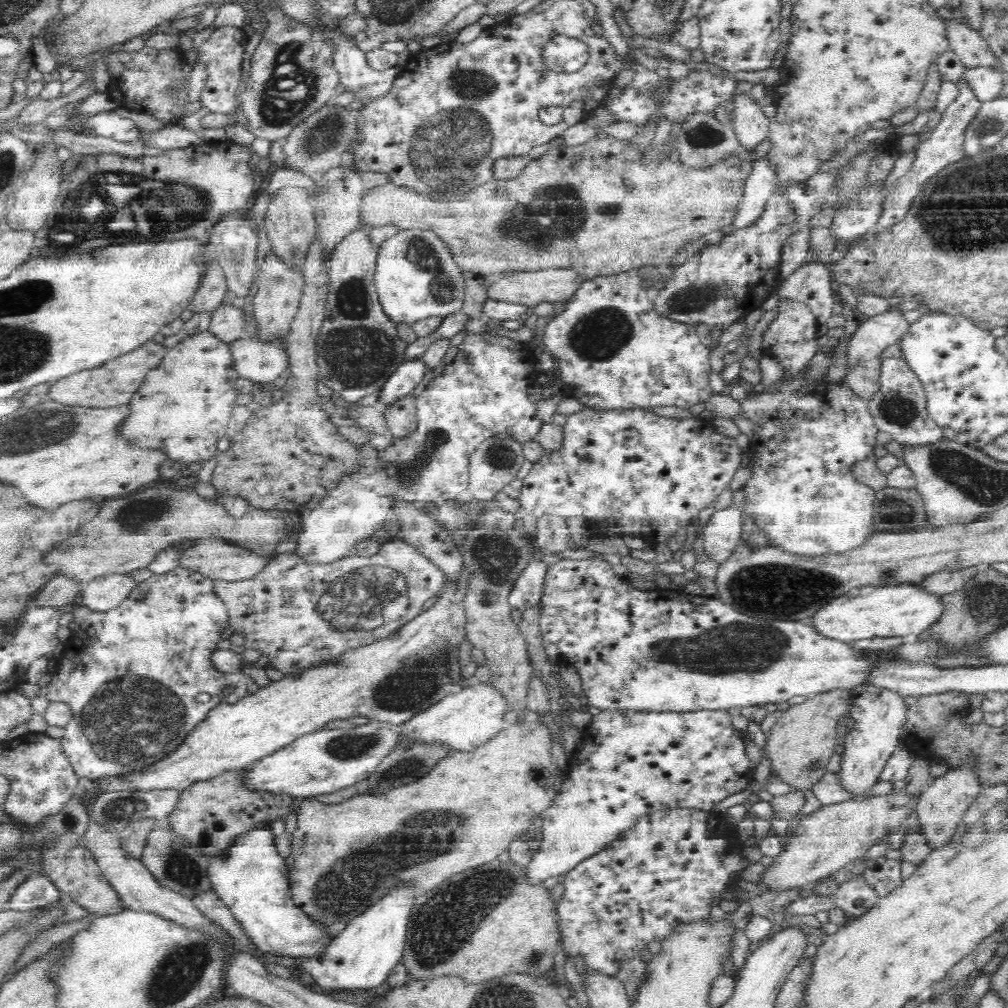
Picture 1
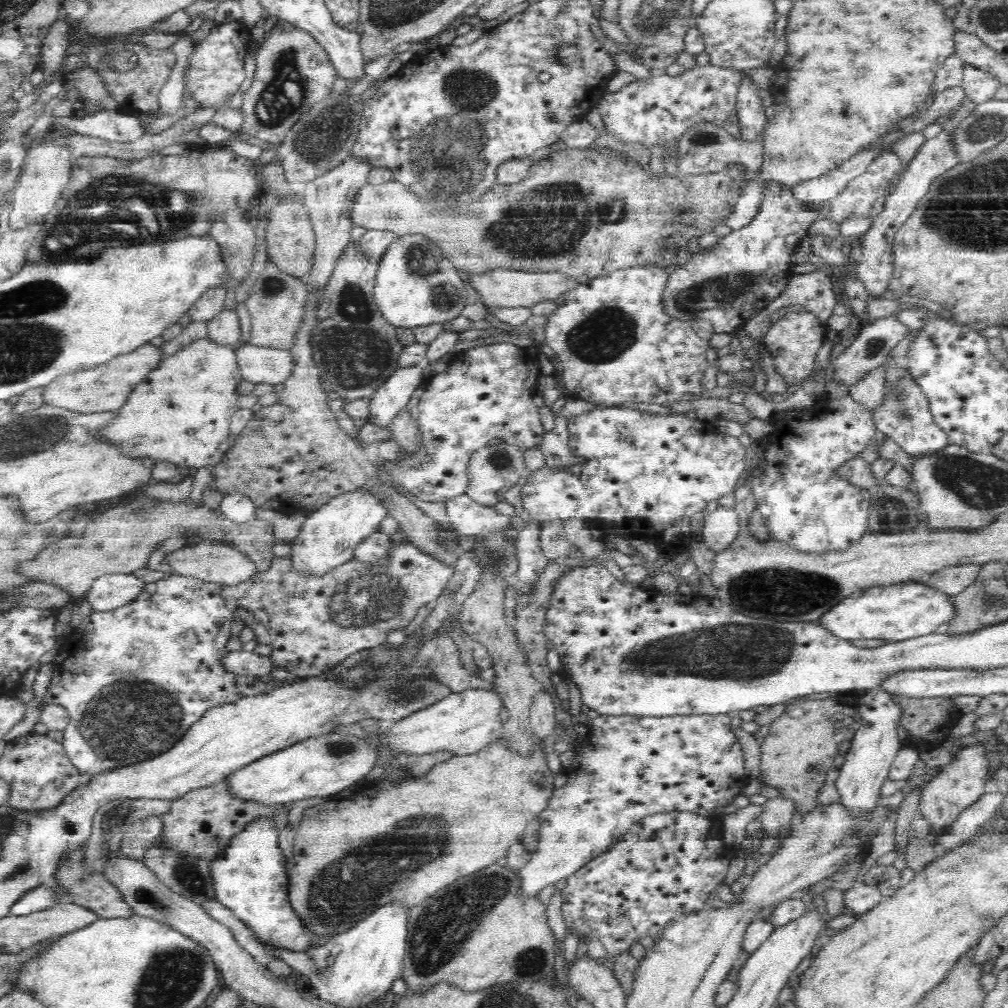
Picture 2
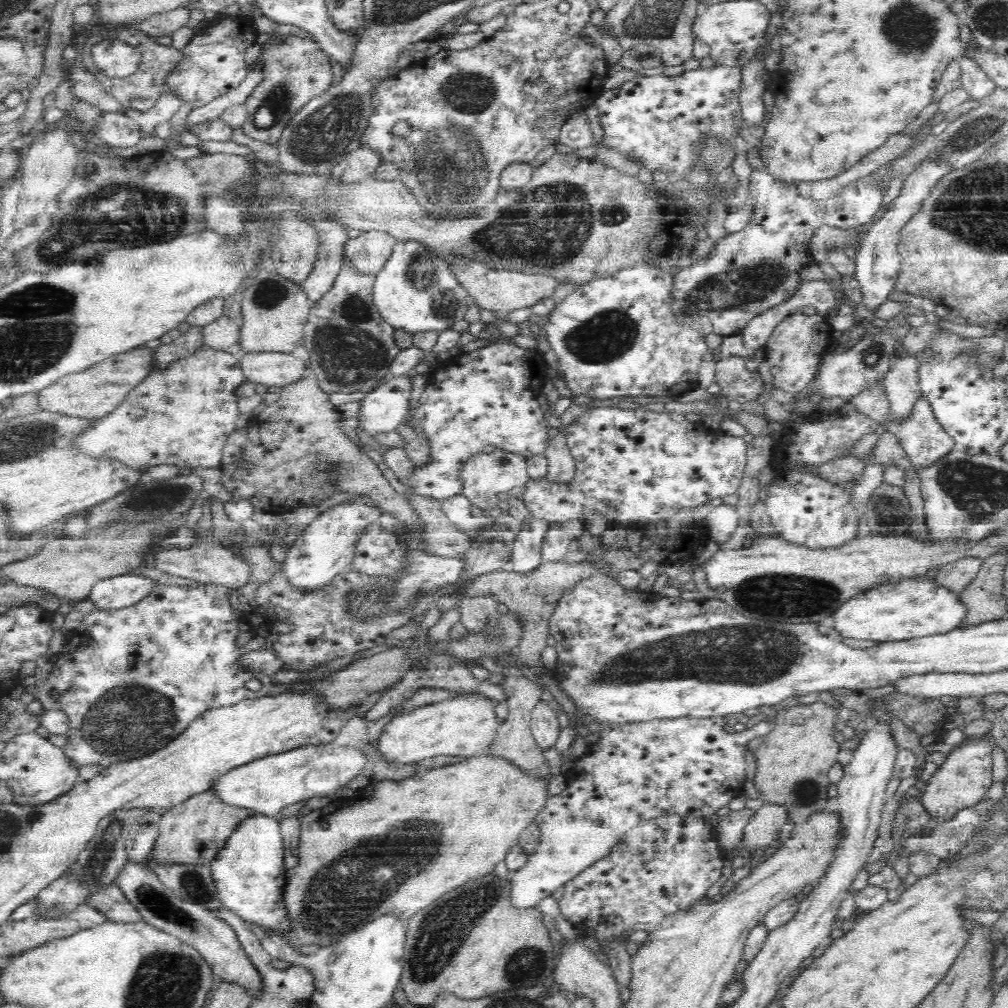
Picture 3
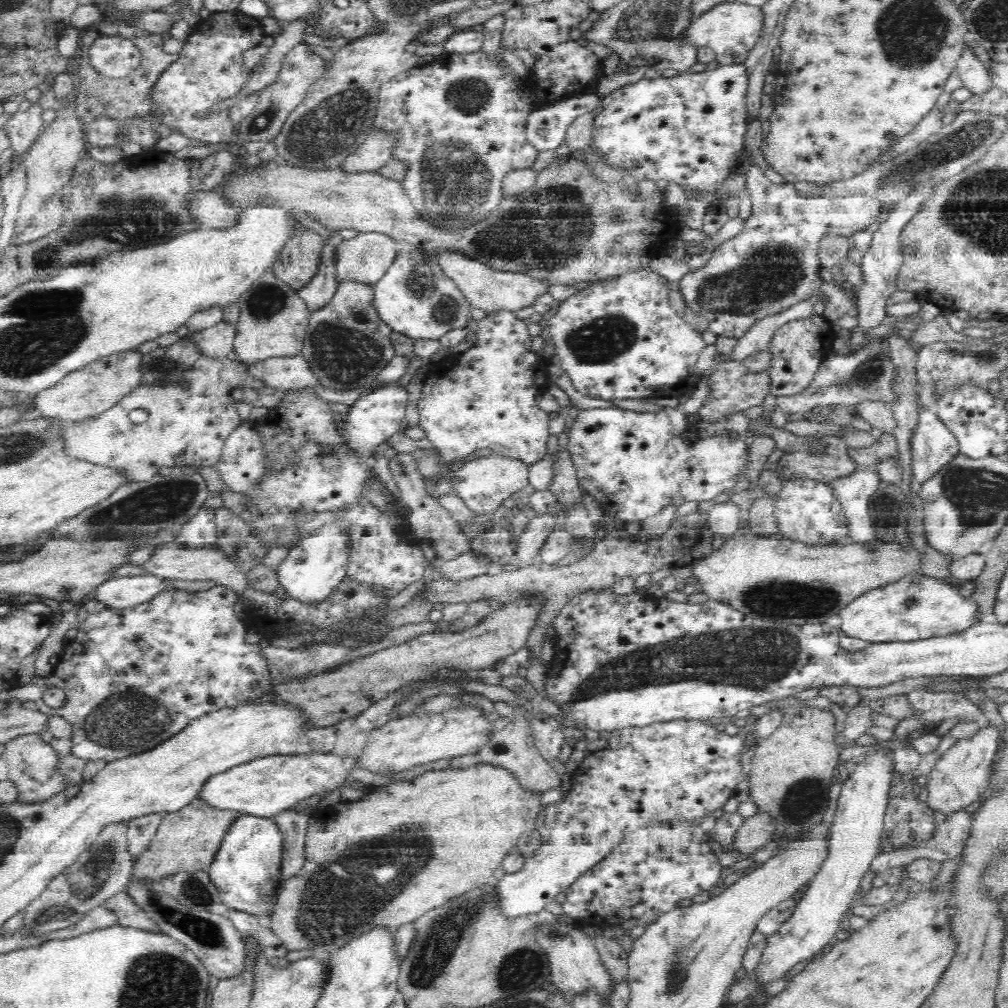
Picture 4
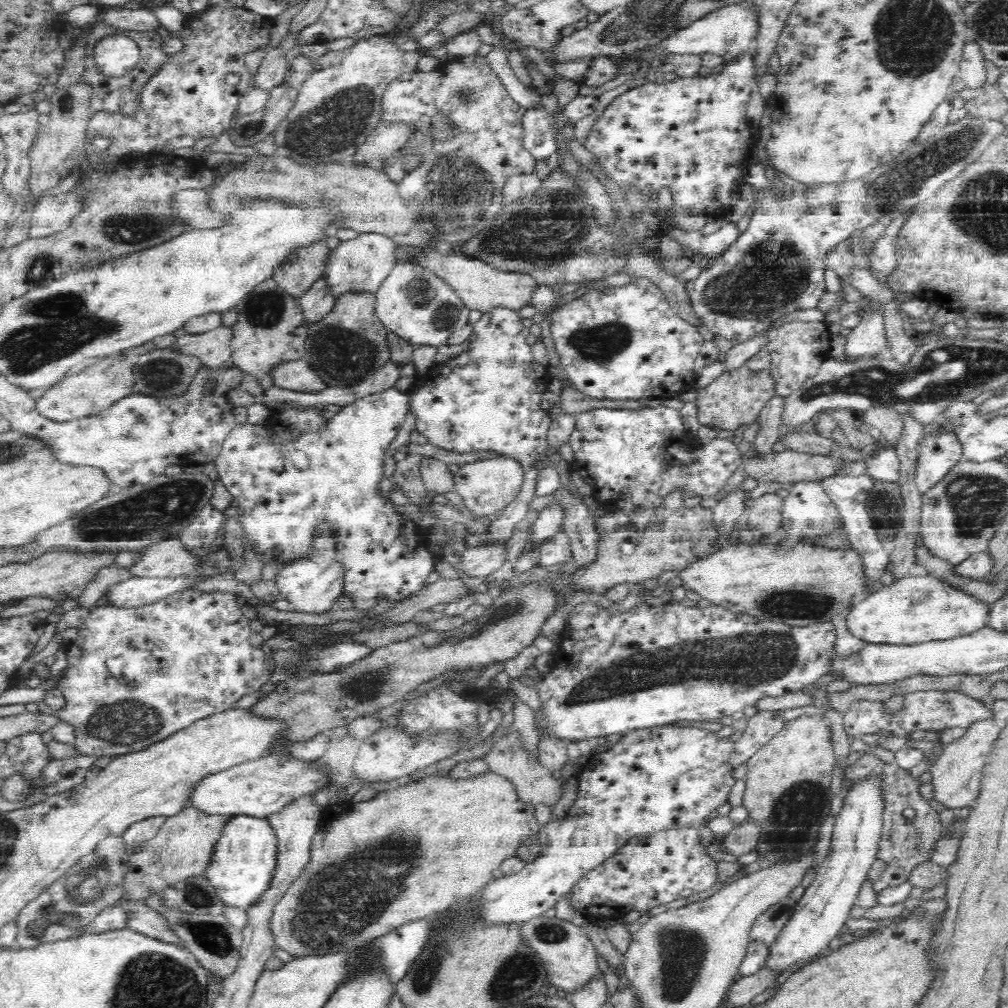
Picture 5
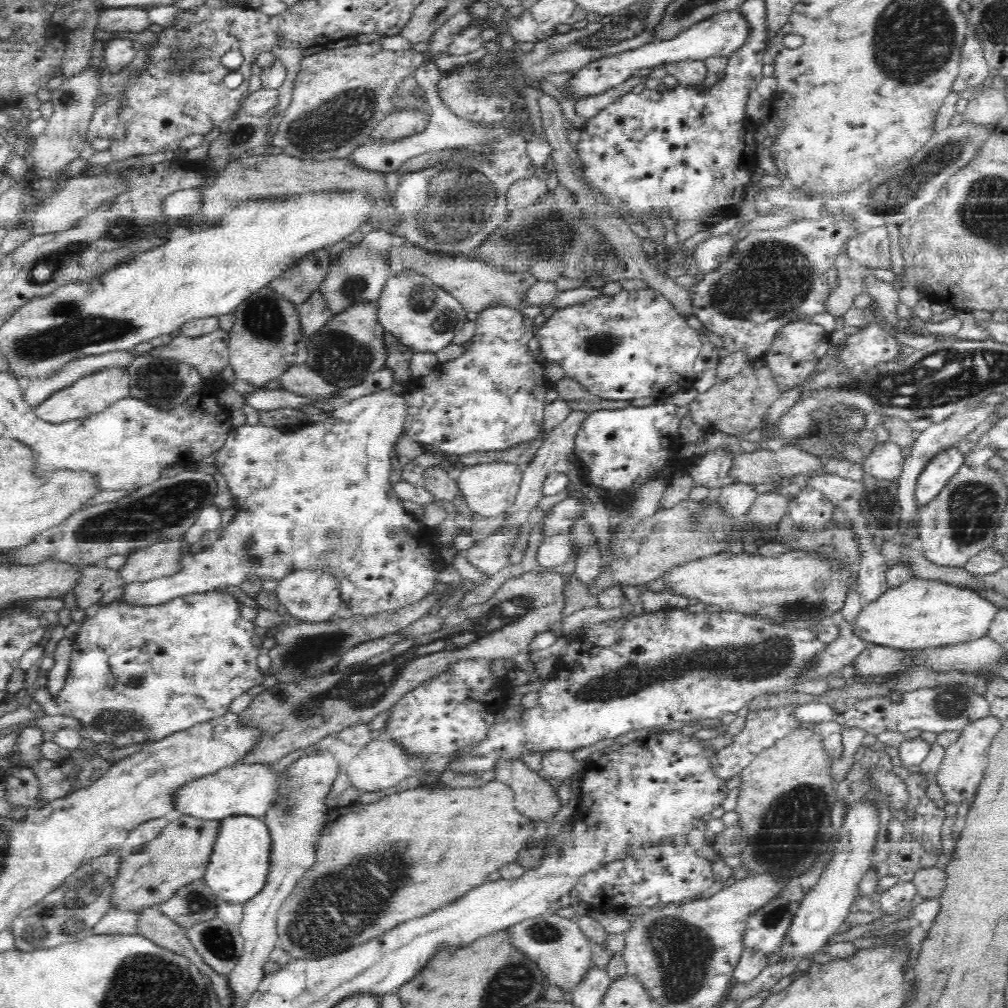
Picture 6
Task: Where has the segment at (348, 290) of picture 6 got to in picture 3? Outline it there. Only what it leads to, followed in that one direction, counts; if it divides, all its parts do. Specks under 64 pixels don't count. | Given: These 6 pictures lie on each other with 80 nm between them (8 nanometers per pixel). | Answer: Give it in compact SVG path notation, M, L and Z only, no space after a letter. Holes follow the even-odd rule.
M363 232L360 236L349 240L345 257L362 272L371 270L371 272L377 273L384 266L396 241L397 238L386 232Z

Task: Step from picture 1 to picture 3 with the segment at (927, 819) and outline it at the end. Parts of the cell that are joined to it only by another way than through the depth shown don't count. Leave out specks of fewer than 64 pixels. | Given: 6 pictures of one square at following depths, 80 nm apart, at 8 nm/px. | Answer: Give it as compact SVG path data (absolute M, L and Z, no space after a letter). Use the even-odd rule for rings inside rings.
M991 737L960 745L949 754L947 760L929 778L929 781L921 785L921 794L918 799L929 818L944 824L952 820L958 811L974 806L984 798L984 794L988 792L993 782L992 750L993 739Z

